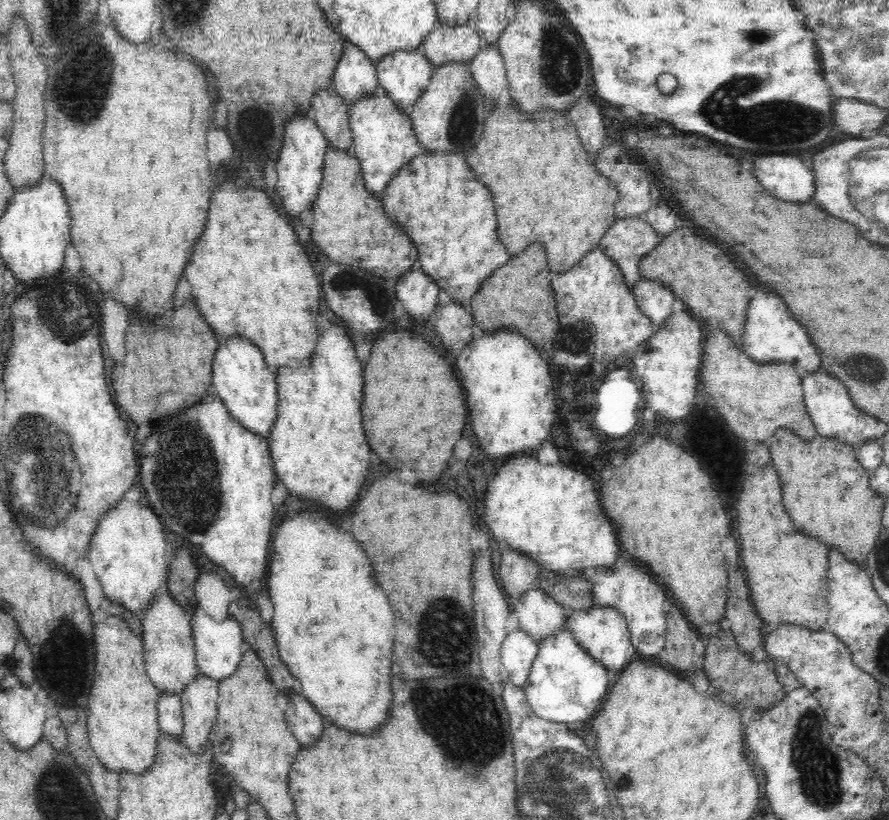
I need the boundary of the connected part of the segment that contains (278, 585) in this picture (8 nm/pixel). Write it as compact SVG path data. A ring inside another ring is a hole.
M300 512L300 514L292 514L288 516L282 526L276 530L274 540L271 540L270 552L274 558L270 558L270 574L266 574L266 589L270 592L270 599L274 604L274 616L271 622L279 657L286 665L290 674L295 678L297 689L300 694L304 695L310 705L320 713L324 719L330 720L332 725L341 727L346 730L356 730L360 734L372 734L372 730L376 730L376 726L384 724L384 718L388 718L388 706L392 702L392 688L390 688L390 680L392 680L392 646L395 641L395 626L392 622L392 608L382 592L382 588L376 584L374 574L372 574L372 566L366 558L366 554L362 552L362 546L358 542L354 542L350 538L350 534L346 530L342 530L340 526L336 526L334 522L330 522L326 518L326 514L322 512Z

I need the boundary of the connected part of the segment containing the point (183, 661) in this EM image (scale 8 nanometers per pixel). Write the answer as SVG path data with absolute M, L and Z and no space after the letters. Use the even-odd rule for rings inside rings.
M160 591L140 619L147 675L160 694L168 693L180 697L185 687L200 673L195 661L195 642L190 617L167 591Z

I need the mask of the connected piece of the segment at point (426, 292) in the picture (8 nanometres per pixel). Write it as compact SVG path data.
M422 270L404 273L397 282L396 294L405 314L414 320L416 326L422 326L434 314L440 288L428 276L424 276Z

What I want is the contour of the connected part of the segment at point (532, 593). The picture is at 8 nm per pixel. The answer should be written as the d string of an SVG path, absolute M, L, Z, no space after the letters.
M538 585L535 589L529 590L526 594L517 598L515 604L512 605L512 610L518 615L518 625L520 629L522 629L528 636L535 639L538 644L542 639L548 638L553 632L566 626L568 617L568 612L554 601L554 599L548 597Z

